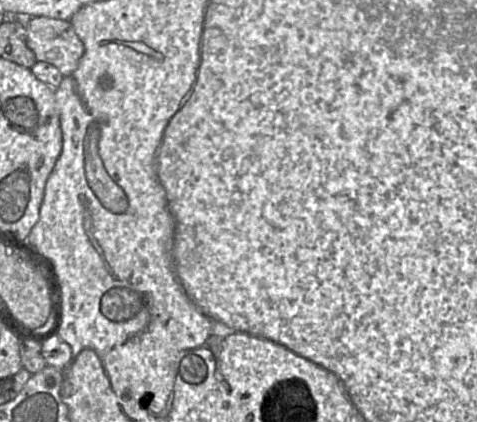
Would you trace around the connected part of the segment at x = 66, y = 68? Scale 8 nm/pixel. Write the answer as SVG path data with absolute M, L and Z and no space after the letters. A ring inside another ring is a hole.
M33 17L26 21L27 45L37 61L55 66L66 77L78 67L84 44L68 20Z

